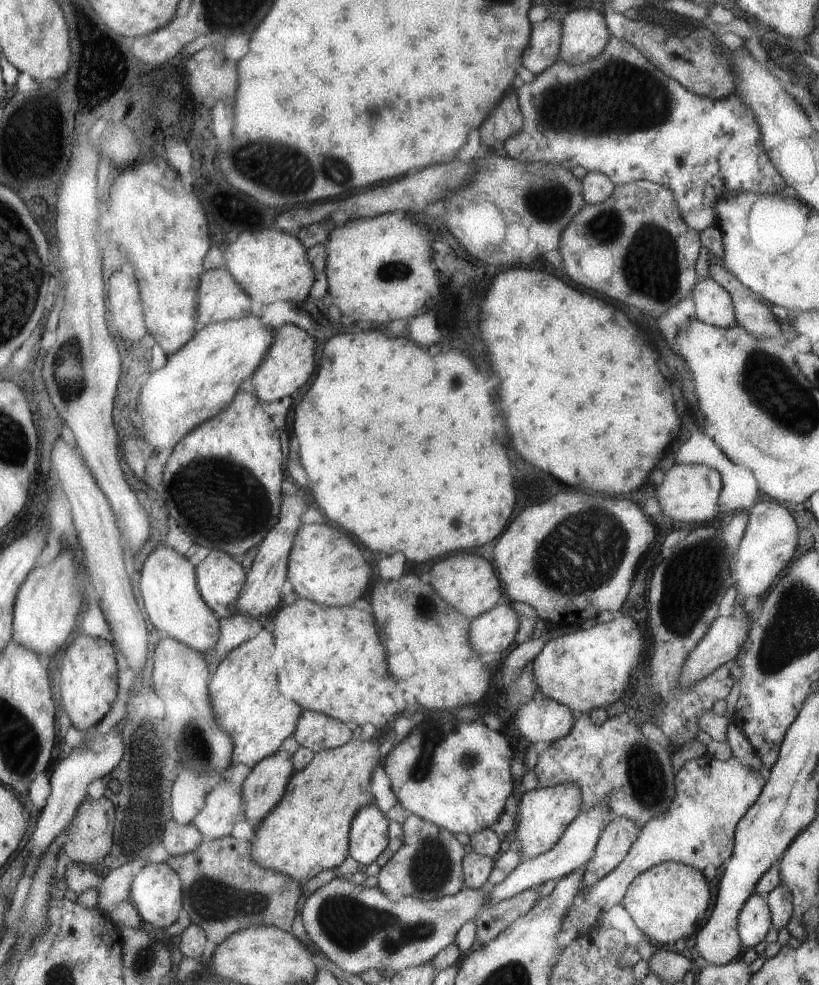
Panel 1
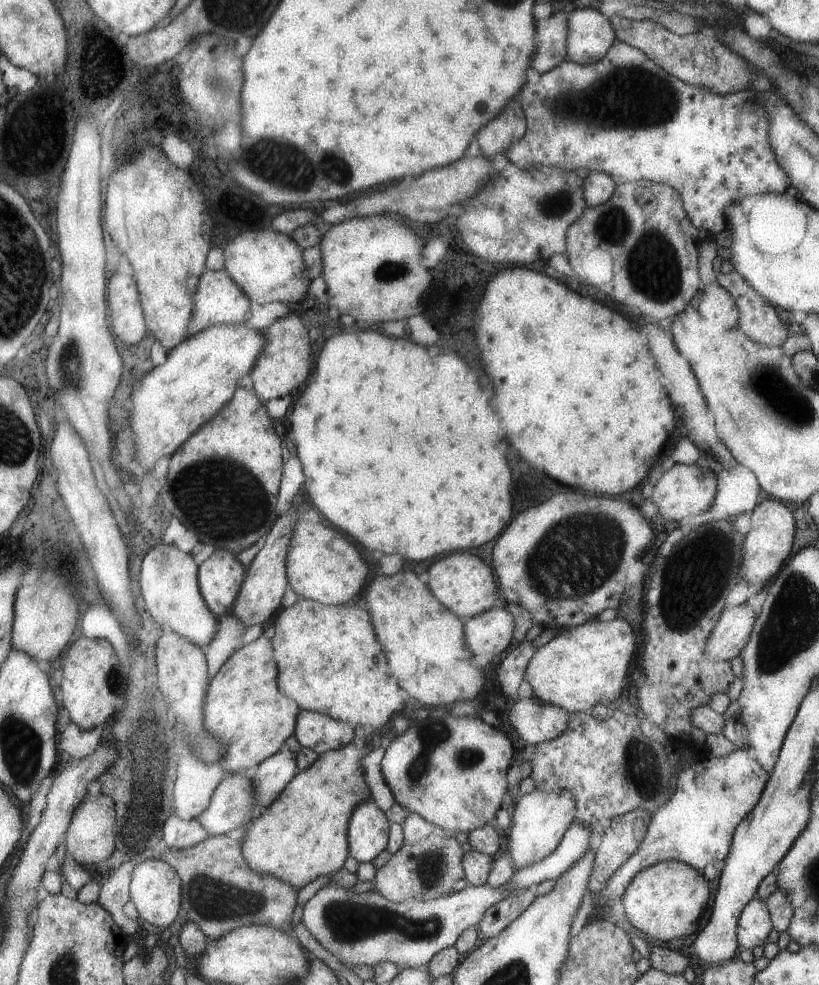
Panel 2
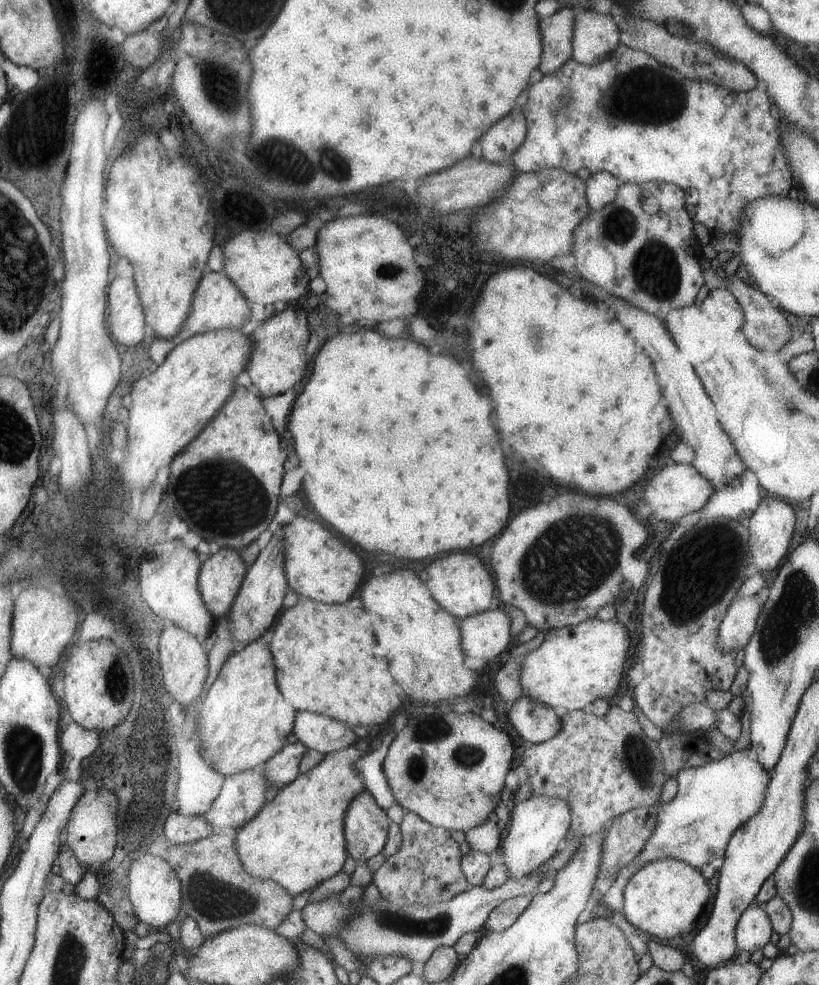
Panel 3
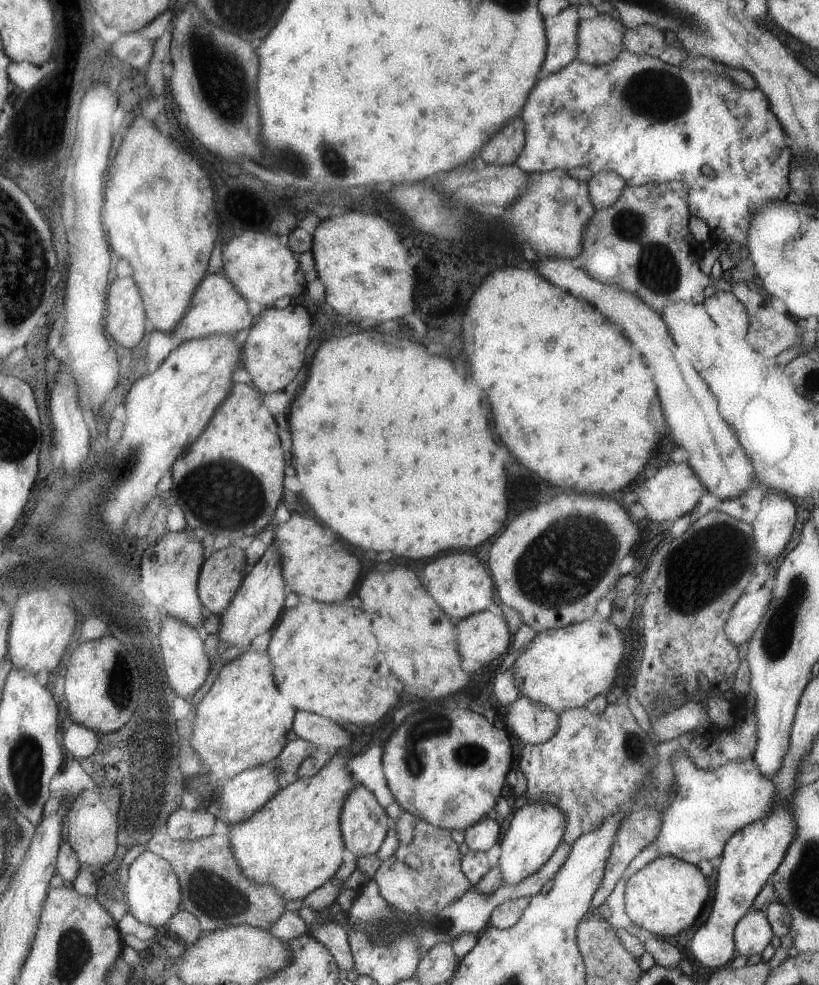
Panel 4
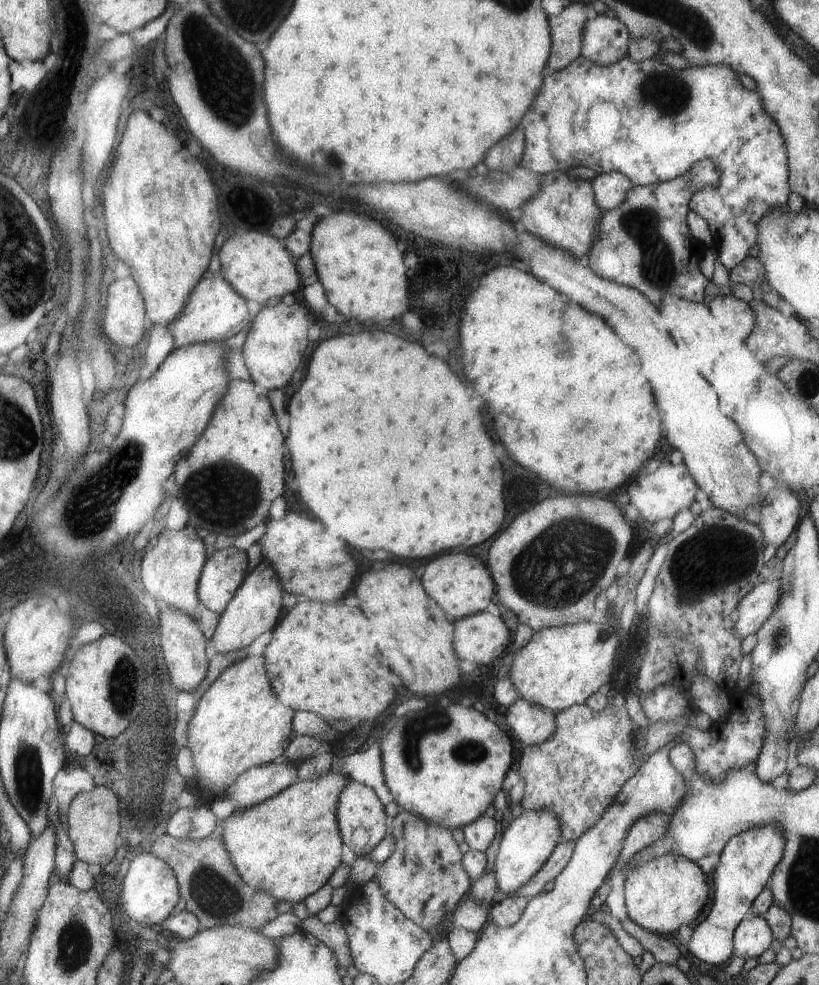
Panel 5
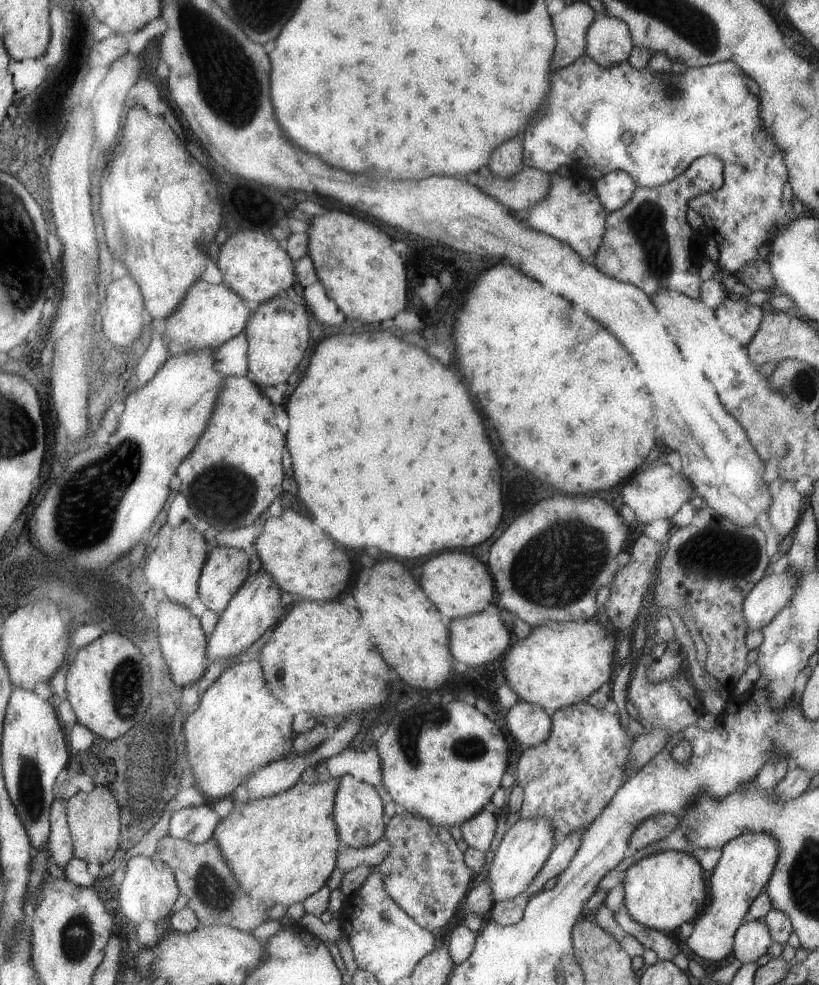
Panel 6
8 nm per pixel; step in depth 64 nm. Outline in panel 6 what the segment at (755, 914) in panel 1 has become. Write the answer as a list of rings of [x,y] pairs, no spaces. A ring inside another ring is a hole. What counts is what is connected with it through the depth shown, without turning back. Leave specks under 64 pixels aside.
[[[745,920],[735,932],[735,942],[733,942],[735,960],[739,960],[741,964],[751,964],[759,956],[767,954],[771,942],[773,942],[771,934],[763,924],[763,920],[755,920],[755,922]]]

